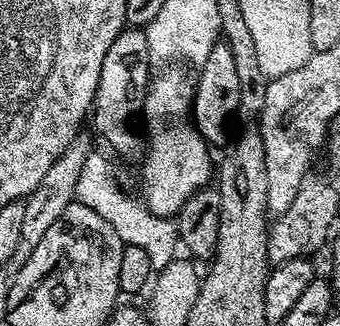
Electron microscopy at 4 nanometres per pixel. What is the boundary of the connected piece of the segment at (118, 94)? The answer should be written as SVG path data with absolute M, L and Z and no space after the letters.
M127 26L119 33L108 53L104 53L104 65L100 65L100 81L96 85L92 106L92 123L102 134L102 139L118 155L137 160L144 151L144 139L134 132L134 114L142 110L142 101L152 82L152 64L148 53L148 37L141 27Z

